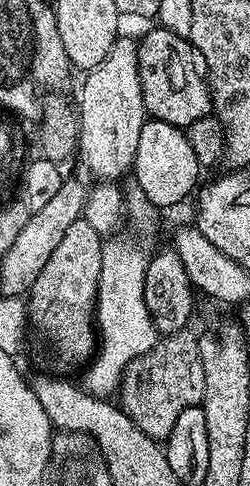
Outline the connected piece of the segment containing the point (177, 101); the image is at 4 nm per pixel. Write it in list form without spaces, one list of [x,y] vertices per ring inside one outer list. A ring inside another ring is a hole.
[[[154,26],[154,29],[146,37],[141,37],[138,40],[138,73],[140,74],[142,101],[146,107],[147,117],[160,122],[168,122],[172,126],[185,130],[192,122],[196,122],[196,118],[211,115],[210,85],[205,75],[200,71],[194,45],[187,37],[177,36],[172,34],[172,30]]]

